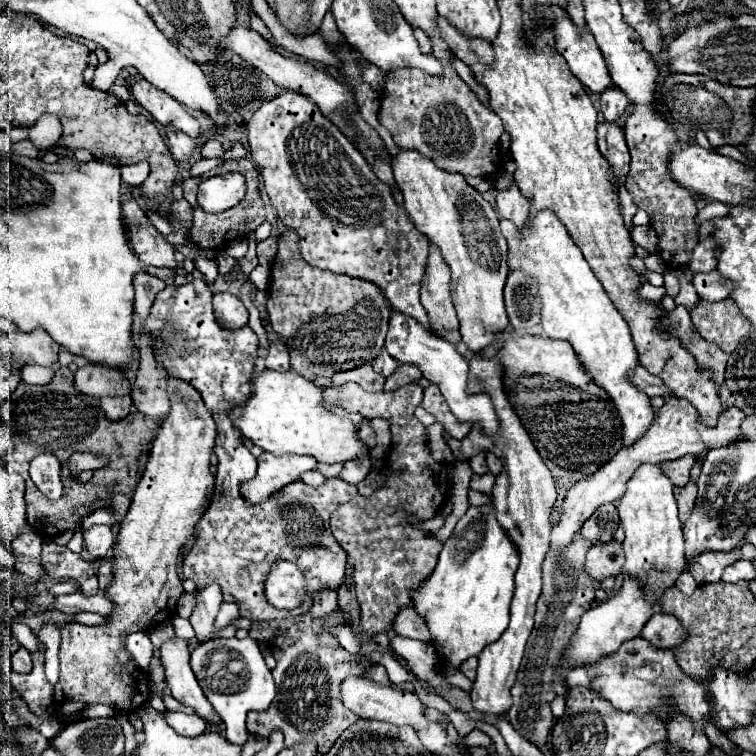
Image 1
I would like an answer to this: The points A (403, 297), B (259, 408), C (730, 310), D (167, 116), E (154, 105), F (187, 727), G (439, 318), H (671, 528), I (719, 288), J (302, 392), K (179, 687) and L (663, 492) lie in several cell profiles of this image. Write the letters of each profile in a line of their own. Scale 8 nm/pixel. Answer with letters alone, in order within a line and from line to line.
A
B J
C
D E
F
G
H L
I
K

